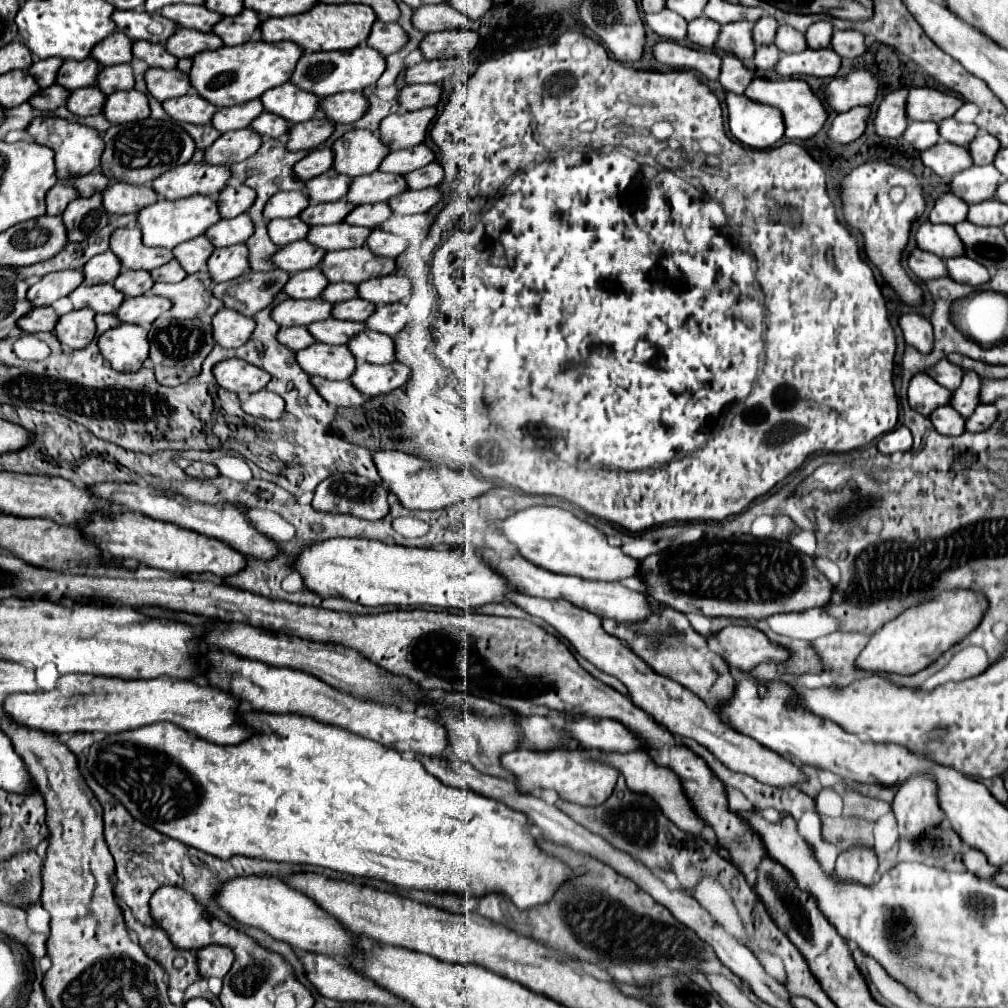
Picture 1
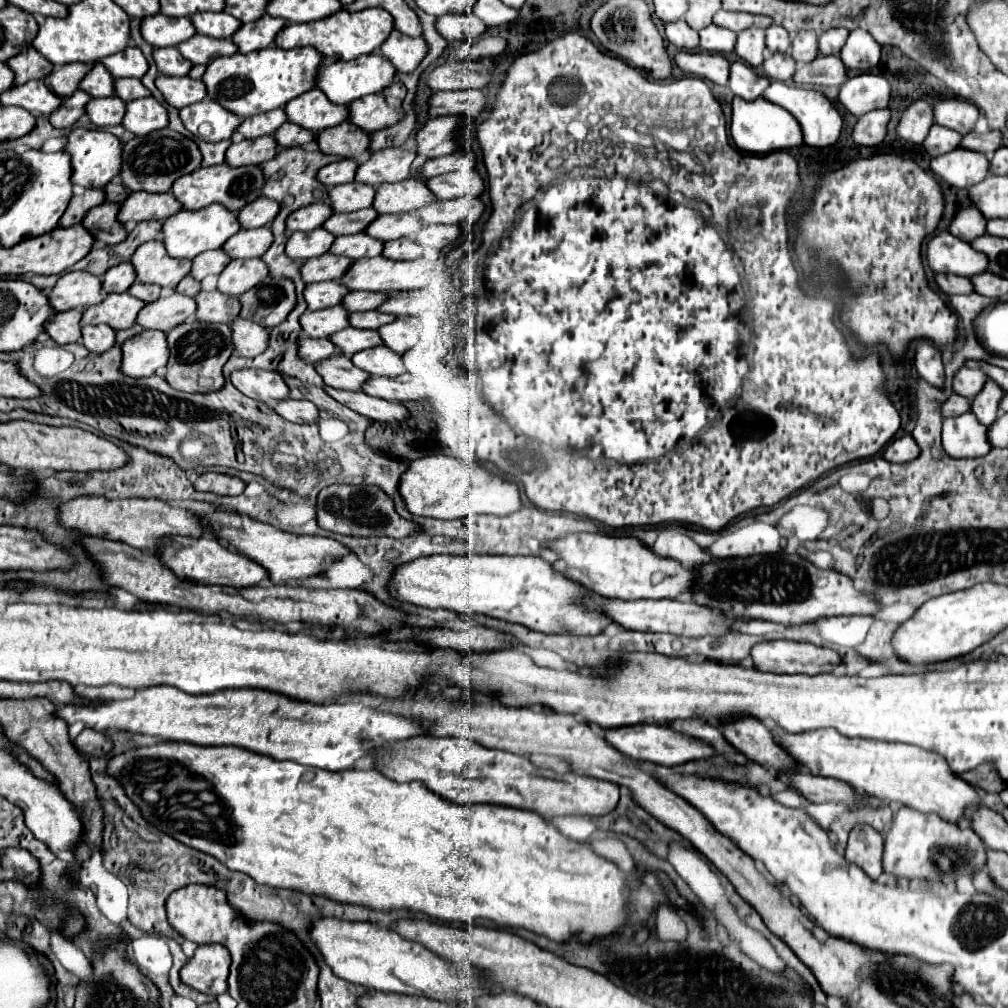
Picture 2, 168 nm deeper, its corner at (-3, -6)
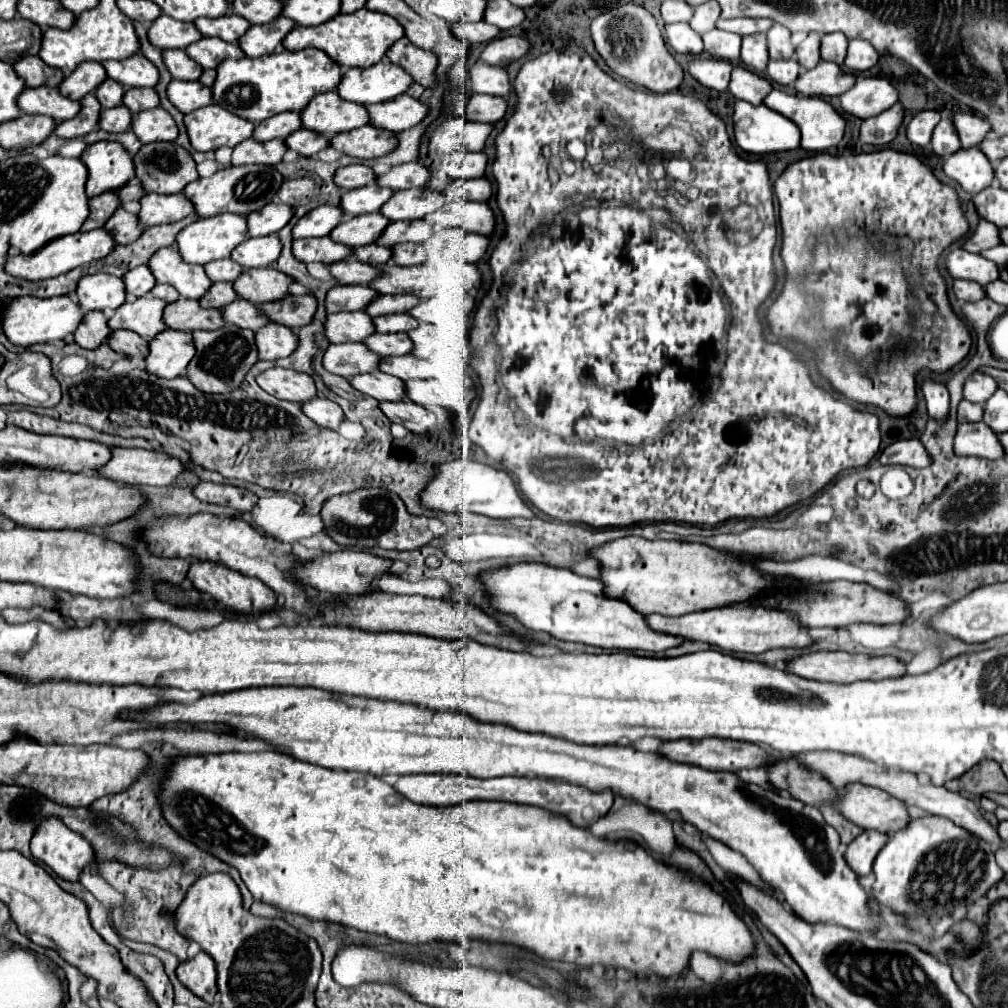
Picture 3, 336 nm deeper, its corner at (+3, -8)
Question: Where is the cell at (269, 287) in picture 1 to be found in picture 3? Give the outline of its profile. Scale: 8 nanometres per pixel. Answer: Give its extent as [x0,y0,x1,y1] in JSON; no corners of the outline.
[260,294,318,328]

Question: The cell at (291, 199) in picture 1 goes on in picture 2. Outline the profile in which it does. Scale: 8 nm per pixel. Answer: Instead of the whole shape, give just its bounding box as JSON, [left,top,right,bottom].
[286,202,332,232]

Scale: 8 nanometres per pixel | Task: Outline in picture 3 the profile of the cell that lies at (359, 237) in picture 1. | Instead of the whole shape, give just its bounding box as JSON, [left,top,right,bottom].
[354,244,392,264]

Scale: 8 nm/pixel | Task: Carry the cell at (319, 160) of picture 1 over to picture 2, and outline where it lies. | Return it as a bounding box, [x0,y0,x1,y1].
[316,158,356,186]

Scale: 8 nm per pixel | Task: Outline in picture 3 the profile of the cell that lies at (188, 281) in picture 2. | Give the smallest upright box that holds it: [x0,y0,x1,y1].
[200,282,240,308]

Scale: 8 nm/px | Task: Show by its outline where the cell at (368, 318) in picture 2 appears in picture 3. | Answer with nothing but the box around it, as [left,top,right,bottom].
[376,314,418,332]

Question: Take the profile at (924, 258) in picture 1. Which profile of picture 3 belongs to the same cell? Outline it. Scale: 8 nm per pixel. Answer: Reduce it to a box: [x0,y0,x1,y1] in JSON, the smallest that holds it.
[954,280,986,302]

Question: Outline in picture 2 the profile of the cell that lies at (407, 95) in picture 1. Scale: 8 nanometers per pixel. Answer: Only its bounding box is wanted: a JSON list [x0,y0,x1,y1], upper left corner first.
[428,88,486,118]

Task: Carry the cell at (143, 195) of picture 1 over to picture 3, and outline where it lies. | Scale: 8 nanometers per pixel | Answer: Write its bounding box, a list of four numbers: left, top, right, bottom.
[140,194,194,226]

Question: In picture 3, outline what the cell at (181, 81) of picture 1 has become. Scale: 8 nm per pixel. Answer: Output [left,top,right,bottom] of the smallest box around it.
[168,80,212,114]

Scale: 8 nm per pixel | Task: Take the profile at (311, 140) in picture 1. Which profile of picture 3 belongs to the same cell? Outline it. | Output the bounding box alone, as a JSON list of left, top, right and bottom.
[332,124,398,160]

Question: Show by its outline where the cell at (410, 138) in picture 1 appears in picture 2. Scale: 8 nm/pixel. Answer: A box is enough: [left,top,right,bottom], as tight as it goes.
[414,116,458,158]

